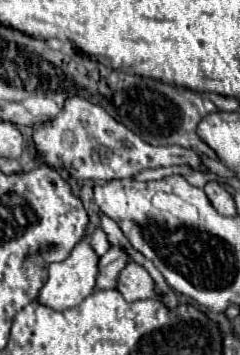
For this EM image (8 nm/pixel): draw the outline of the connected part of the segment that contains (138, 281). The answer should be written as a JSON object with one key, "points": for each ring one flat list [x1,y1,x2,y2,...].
{"points":[[127,263,127,267,123,267,119,271,117,277,117,291,131,303,131,301,139,301,139,299,155,299,155,283,151,279,151,275,137,263]]}

